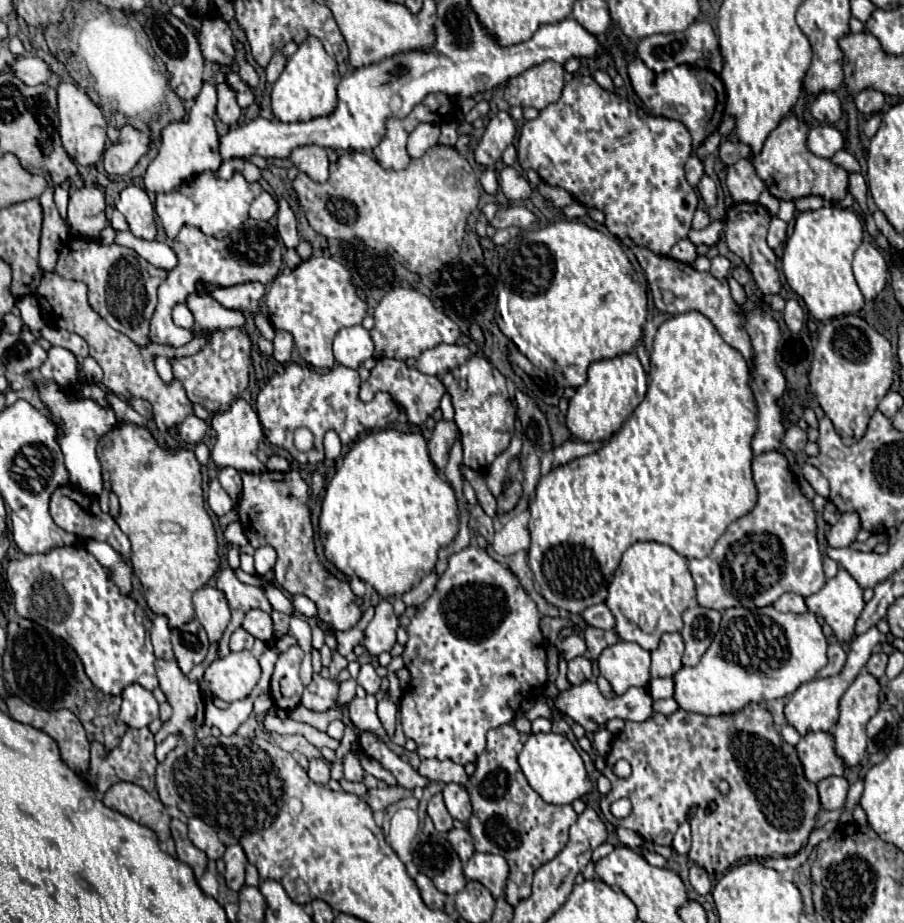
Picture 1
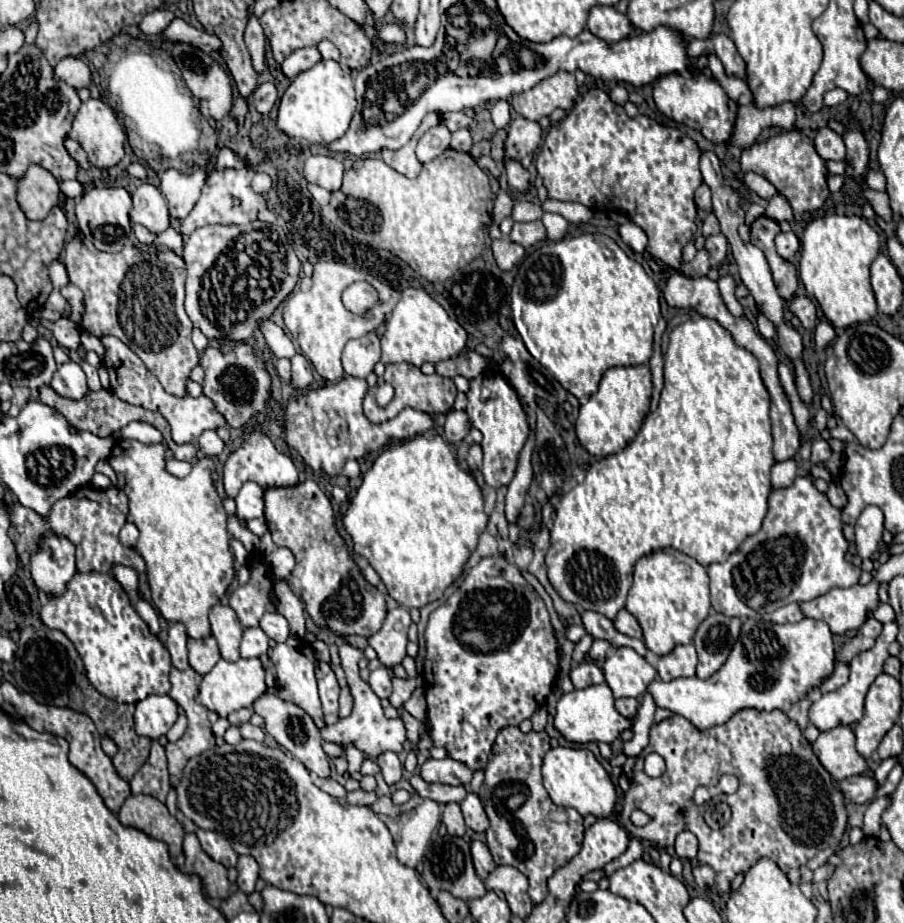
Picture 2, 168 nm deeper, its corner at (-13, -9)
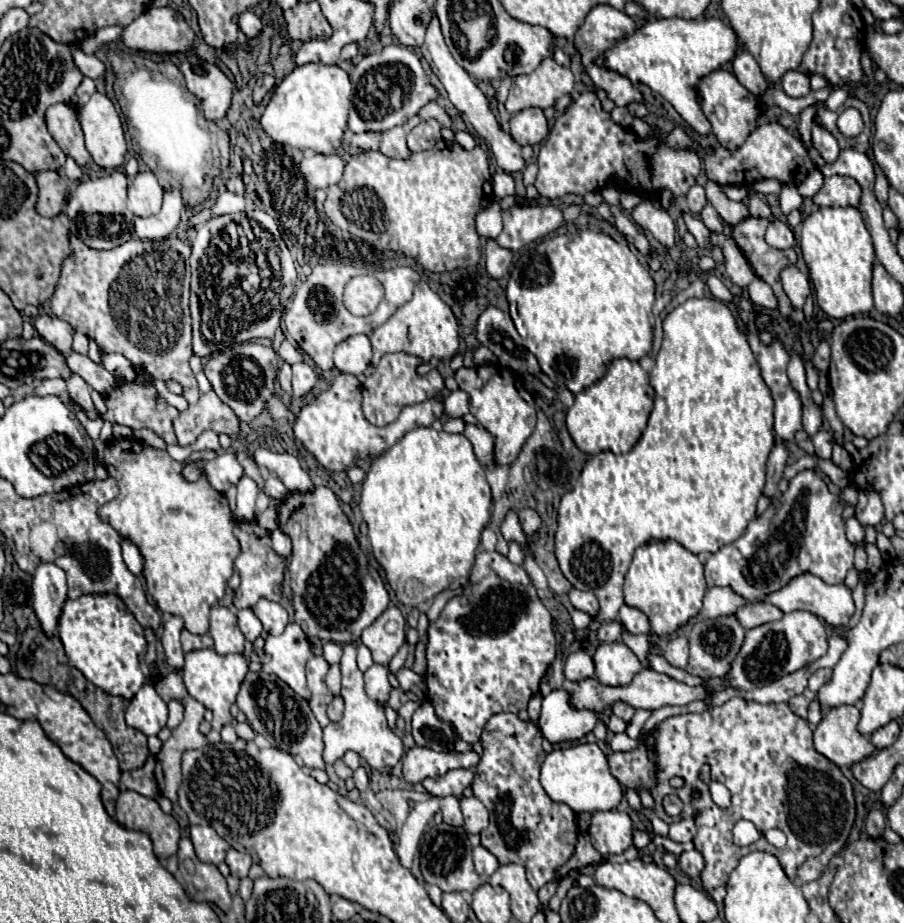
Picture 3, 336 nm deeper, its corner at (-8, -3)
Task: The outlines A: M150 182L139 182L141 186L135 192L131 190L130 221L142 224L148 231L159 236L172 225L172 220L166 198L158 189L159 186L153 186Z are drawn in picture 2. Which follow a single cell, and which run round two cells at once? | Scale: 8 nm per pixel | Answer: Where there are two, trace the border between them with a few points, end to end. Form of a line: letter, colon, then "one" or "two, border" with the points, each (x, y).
A: one

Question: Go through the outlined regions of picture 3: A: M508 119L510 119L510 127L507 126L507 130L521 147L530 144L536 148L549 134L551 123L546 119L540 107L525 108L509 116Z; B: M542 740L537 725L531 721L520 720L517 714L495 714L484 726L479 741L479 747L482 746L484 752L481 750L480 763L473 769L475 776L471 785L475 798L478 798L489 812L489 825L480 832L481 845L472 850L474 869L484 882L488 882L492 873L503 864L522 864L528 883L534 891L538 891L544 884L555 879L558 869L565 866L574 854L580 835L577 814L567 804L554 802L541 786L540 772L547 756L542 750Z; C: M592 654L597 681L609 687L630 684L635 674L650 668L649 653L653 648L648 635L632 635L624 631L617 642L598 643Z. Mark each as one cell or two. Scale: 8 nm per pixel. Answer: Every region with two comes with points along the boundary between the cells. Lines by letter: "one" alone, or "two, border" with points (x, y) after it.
A: one
B: two, border (481, 845), (496, 858), (500, 865)
C: two, border (620, 640), (635, 655), (643, 667)

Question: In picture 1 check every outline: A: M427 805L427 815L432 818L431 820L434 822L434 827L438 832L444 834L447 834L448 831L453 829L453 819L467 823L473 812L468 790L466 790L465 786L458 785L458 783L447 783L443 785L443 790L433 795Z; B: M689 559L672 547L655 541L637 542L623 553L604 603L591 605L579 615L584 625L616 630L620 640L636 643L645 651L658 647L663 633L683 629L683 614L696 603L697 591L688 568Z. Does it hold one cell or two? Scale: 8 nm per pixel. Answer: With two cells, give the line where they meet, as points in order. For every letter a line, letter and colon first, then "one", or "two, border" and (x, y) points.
A: two, border (441, 791), (445, 807), (453, 818)
B: two, border (605, 602), (615, 619), (614, 629)

